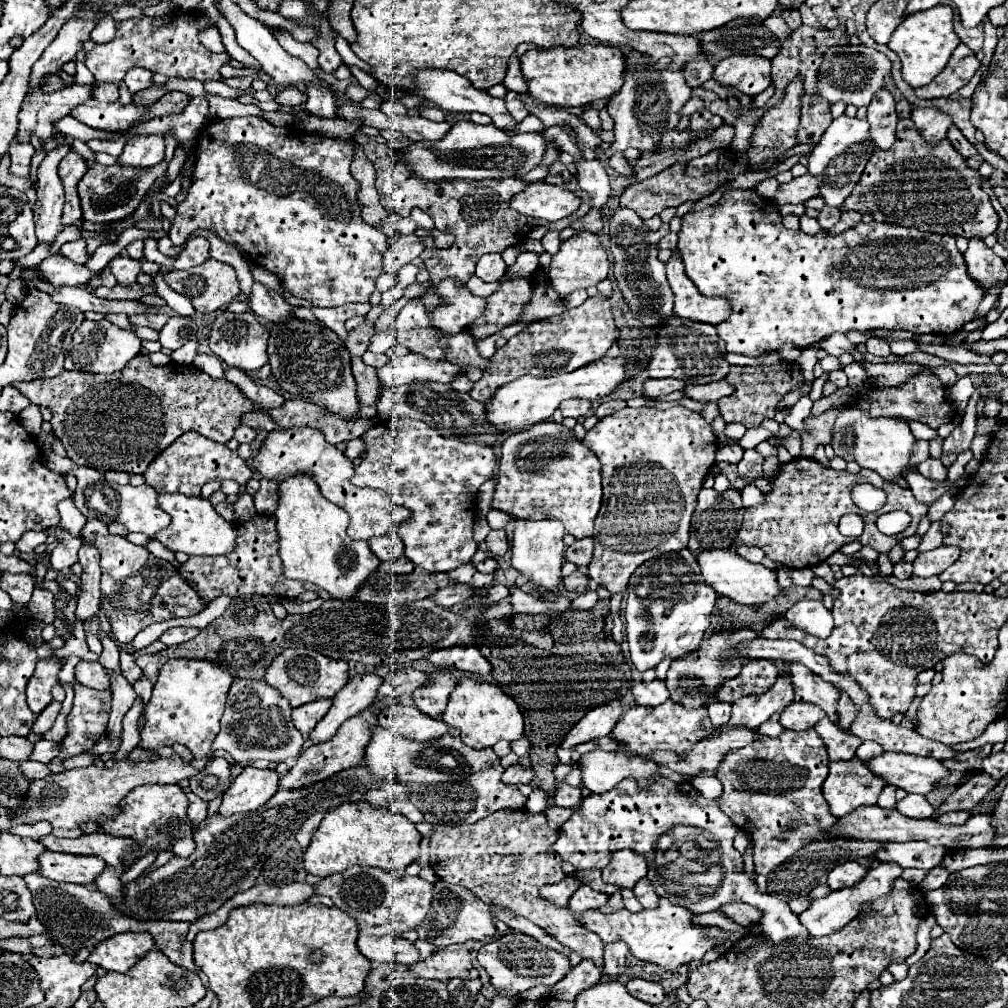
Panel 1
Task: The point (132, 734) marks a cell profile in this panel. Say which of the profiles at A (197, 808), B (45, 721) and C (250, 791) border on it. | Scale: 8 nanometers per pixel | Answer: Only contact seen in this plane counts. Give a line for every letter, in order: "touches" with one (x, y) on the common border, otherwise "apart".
A: apart
B: apart
C: apart

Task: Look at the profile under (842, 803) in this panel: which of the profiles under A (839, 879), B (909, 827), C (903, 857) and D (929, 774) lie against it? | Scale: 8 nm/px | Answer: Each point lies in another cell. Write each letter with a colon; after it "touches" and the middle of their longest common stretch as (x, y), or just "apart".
A: apart
B: touches (856, 808)
C: apart
D: touches (876, 773)

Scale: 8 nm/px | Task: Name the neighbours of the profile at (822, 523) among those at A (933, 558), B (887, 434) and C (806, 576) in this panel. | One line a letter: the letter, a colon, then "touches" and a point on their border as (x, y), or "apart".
A: apart
B: touches (889, 481)
C: touches (800, 568)

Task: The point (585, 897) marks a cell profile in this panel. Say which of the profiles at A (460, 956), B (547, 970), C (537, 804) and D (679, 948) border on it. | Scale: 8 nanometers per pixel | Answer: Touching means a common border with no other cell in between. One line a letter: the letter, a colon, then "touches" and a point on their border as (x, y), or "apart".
A: apart
B: apart
C: apart
D: touches (587, 910)

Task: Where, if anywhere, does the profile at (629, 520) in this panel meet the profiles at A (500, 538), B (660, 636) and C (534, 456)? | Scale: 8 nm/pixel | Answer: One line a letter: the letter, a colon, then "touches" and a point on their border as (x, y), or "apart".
A: apart
B: touches (639, 567)
C: touches (601, 482)

